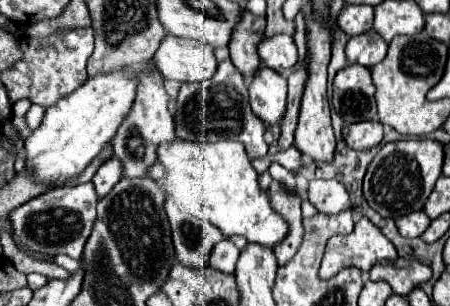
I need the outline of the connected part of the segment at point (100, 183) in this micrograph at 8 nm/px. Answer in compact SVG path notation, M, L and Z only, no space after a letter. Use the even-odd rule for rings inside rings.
M113 154L103 166L99 166L97 174L93 176L93 184L97 190L97 196L103 198L105 194L111 192L111 188L121 180L123 176L123 164L119 164L119 158Z

